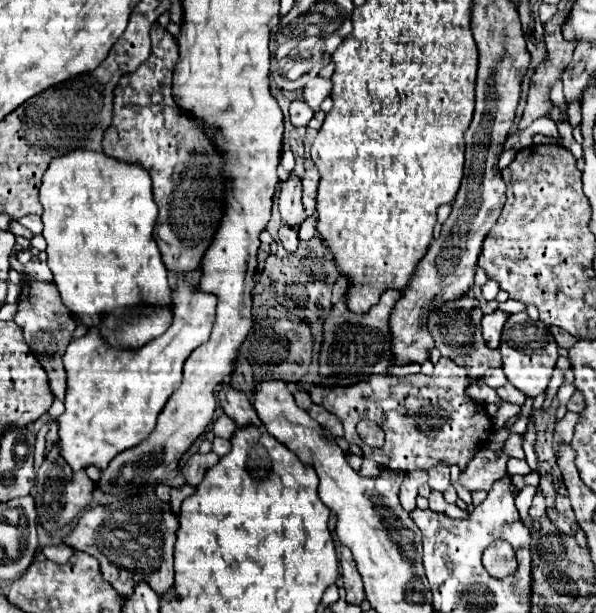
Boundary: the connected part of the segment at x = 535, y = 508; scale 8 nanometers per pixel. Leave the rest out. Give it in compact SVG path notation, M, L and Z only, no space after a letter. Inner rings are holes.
M537 492L535 498L533 498L533 504L531 504L531 508L529 508L529 516L537 520L537 518L541 518L543 514L545 514L545 498L543 498L541 492Z

